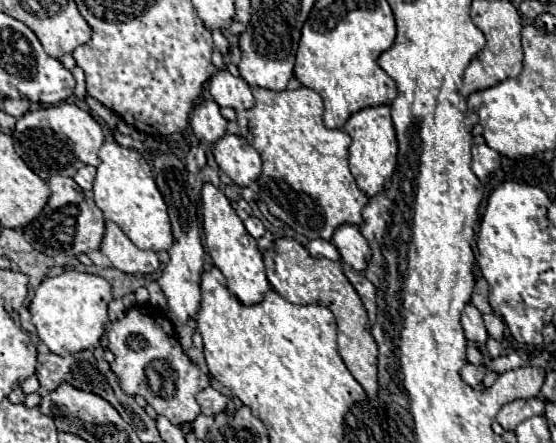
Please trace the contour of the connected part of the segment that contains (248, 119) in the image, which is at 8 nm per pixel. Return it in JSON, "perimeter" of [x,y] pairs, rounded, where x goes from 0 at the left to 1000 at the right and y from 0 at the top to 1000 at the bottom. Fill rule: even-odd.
{"perimeter":[[[455,196],[459,242],[426,251],[426,278],[433,291],[433,309],[444,314],[448,327],[455,327],[469,359],[473,359],[473,386],[462,404],[469,431],[466,445],[480,463],[484,481],[505,494],[513,508],[531,517],[534,526],[549,530],[552,540],[595,540],[599,521],[613,503],[646,508],[649,503],[649,472],[660,463],[660,445],[642,427],[635,395],[624,377],[628,354],[628,327],[631,314],[613,291],[588,291],[581,282],[581,223],[570,205],[556,196],[538,201],[513,201],[513,205],[491,205],[473,196]]]}

